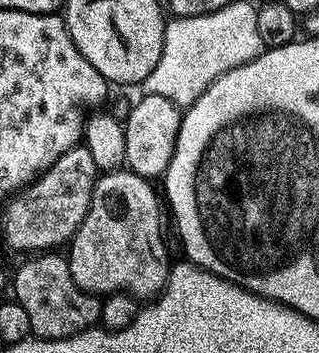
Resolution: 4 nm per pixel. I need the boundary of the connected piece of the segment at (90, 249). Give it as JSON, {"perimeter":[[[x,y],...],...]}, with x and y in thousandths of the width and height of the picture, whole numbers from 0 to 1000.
{"perimeter":[[[401,476],[351,482],[323,490],[317,501],[310,501],[307,518],[295,527],[295,552],[282,569],[276,601],[263,612],[263,623],[251,635],[251,646],[213,688],[213,711],[219,708],[219,720],[213,717],[213,739],[219,745],[219,768],[226,771],[226,793],[238,793],[238,805],[254,816],[254,822],[270,822],[279,833],[298,839],[408,833],[417,844],[429,844],[436,850],[470,850],[505,833],[508,824],[520,819],[520,802],[533,796],[539,728],[533,731],[530,714],[520,711],[520,674],[508,666],[508,595],[514,606],[514,584],[502,569],[498,541],[492,550],[492,544],[470,527],[480,524],[473,524],[461,507],[439,501],[436,493],[417,493],[417,487]]]}

